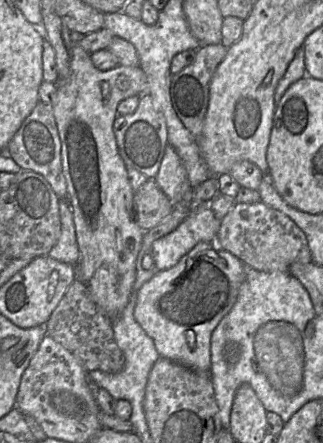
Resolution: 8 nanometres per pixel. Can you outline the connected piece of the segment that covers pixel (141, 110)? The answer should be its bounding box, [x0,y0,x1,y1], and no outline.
[113,94,168,179]

